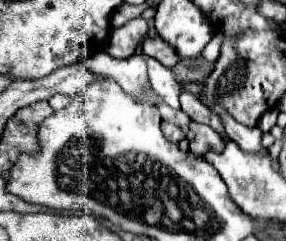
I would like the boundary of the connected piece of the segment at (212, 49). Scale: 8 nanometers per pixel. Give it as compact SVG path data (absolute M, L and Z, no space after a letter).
M215 34L215 38L205 46L203 50L203 56L211 62L211 58L217 58L219 56L219 50L221 50L221 44L223 44L223 34Z

